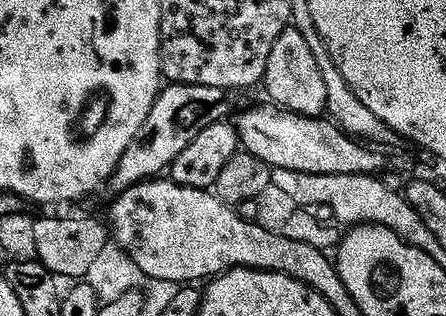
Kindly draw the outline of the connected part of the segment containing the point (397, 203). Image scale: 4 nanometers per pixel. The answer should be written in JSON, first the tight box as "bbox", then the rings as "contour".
{"bbox":[271,168,424,240],"contour":[[[277,168],[271,173],[271,186],[300,208],[315,209],[328,207],[343,225],[374,225],[388,227],[402,239],[418,240],[424,230],[421,217],[411,208],[406,194],[394,191],[383,179],[373,175],[314,175],[313,173],[291,172]]]}

